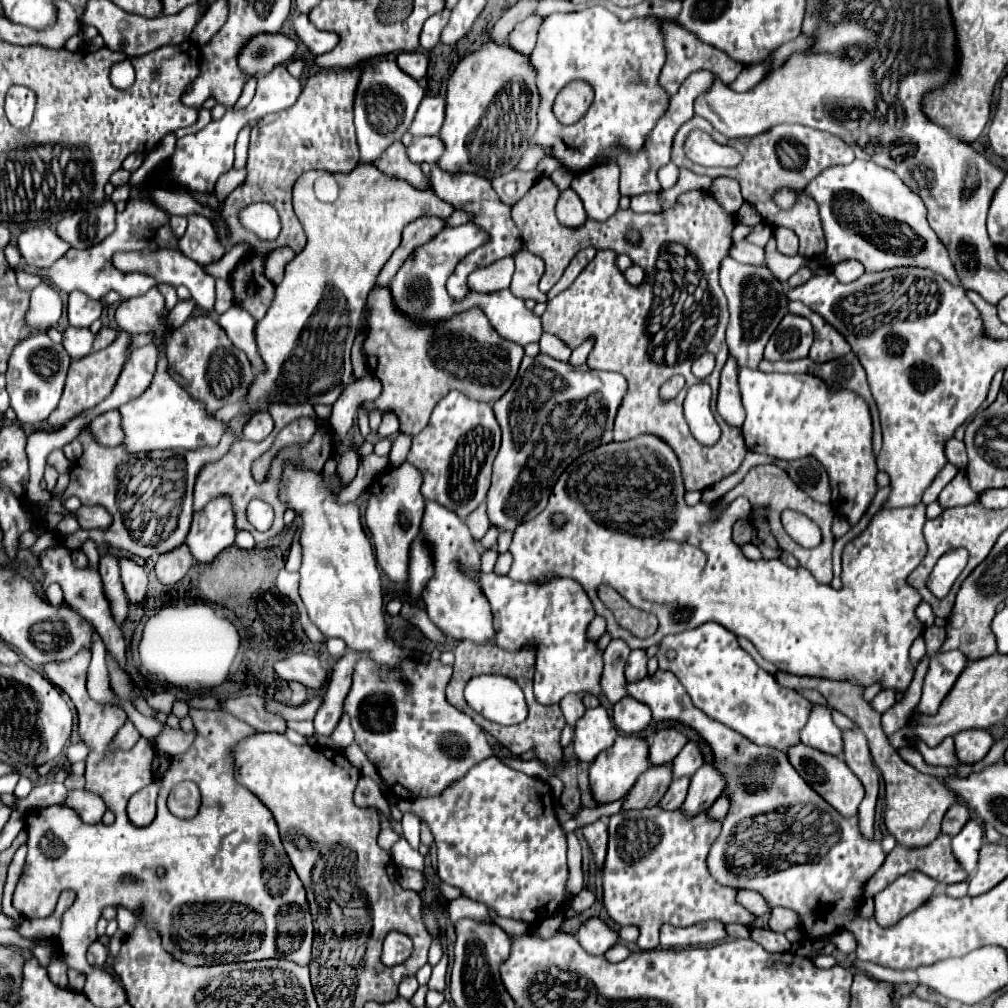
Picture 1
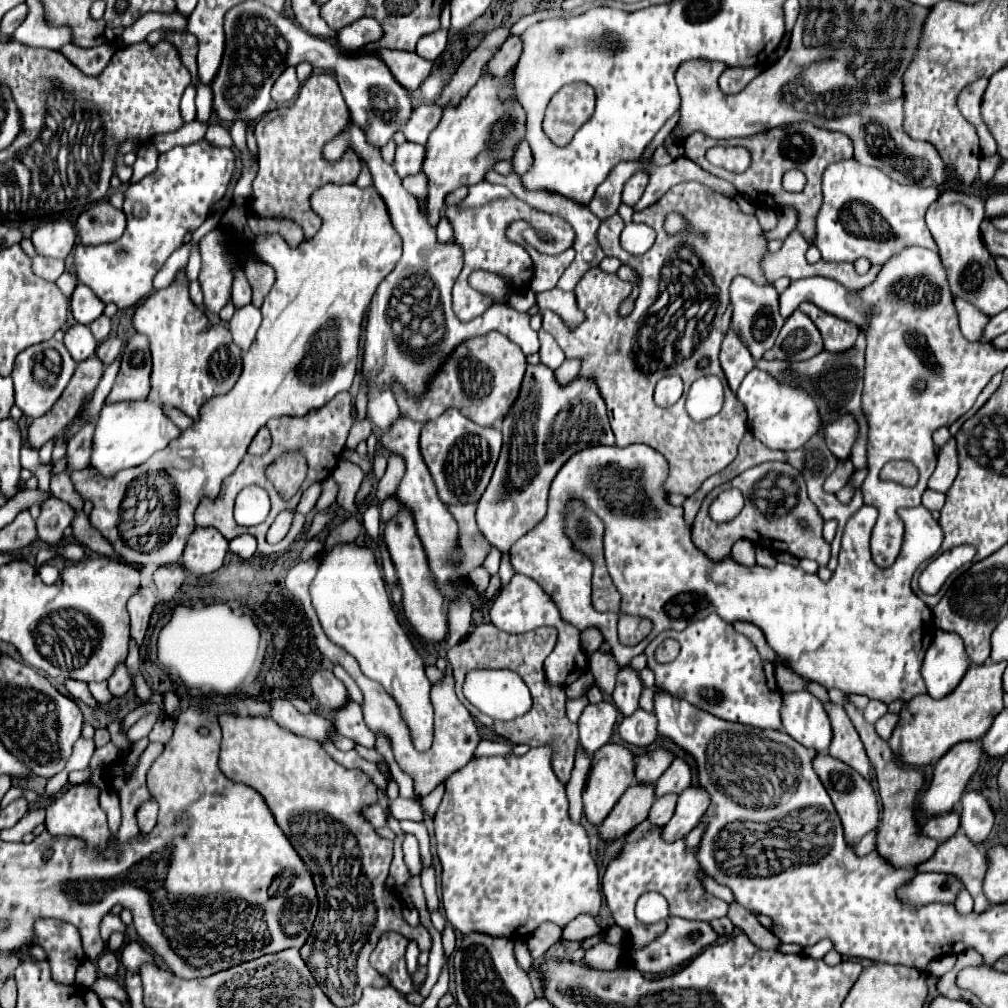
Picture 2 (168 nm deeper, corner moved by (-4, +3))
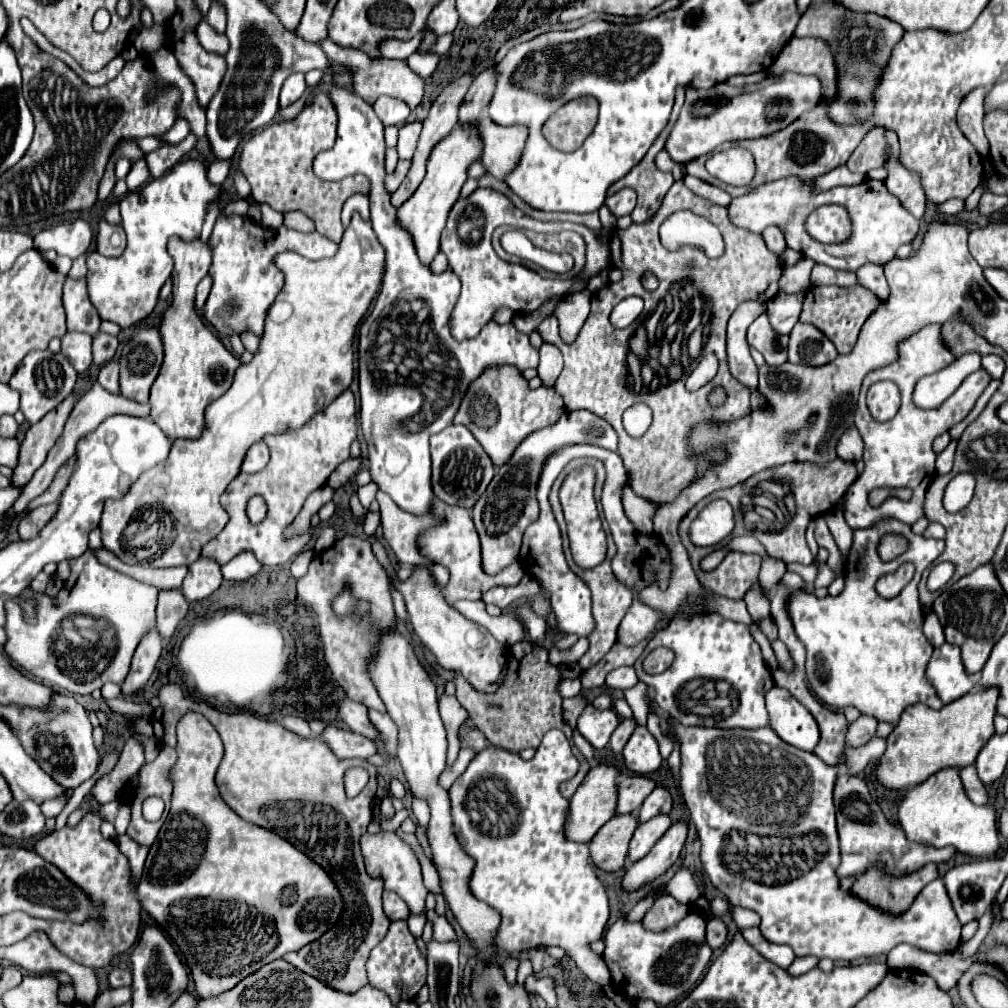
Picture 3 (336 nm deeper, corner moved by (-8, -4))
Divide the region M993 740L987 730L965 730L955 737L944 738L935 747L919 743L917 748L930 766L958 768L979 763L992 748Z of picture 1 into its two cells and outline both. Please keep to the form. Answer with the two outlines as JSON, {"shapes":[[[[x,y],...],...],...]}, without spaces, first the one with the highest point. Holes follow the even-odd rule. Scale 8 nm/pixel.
{"shapes":[[[[965,730],[954,737],[955,757],[962,765],[979,763],[992,748],[994,739],[987,730]]],[[[954,737],[944,738],[935,747],[919,743],[917,748],[925,763],[930,764],[930,766],[941,766],[944,768],[958,768],[958,766],[962,766],[962,763],[959,763],[959,760],[955,757]]]]}

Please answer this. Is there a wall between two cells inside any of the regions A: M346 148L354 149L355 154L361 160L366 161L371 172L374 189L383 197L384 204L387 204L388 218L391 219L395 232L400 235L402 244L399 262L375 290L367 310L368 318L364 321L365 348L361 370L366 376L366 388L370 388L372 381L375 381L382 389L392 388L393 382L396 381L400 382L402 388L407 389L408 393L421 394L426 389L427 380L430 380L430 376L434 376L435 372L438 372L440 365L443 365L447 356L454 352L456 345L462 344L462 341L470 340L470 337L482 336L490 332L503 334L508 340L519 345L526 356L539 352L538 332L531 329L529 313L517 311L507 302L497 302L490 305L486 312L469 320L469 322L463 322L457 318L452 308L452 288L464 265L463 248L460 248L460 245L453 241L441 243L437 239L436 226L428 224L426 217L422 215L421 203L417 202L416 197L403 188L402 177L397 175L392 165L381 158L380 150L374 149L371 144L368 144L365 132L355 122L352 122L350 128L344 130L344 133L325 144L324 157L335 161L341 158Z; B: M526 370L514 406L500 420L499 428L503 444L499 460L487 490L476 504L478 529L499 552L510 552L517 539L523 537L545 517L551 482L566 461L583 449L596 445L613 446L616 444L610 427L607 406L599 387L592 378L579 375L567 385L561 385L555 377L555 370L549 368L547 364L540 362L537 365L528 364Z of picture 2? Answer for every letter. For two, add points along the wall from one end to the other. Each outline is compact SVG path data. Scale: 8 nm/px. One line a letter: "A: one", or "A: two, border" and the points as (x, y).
A: one
B: one

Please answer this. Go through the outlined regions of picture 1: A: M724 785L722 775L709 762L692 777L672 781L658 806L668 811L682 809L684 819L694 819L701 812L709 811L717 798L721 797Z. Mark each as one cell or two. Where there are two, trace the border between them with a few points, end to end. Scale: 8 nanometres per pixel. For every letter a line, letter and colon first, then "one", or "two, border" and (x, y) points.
A: two, border (690, 777), (686, 795), (680, 804), (681, 808)

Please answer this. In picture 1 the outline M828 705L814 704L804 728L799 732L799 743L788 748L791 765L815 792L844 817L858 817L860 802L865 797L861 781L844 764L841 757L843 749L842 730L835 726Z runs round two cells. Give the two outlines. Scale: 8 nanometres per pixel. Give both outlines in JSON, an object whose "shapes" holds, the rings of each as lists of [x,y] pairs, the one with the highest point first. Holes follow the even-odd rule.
{"shapes":[[[[814,704],[804,728],[799,732],[799,743],[826,754],[841,756],[842,730],[835,726],[828,705]]],[[[801,743],[788,748],[791,765],[801,775],[815,792],[844,817],[858,817],[860,802],[865,797],[865,790],[861,781],[851,769],[844,764],[841,756],[826,754]]]]}

